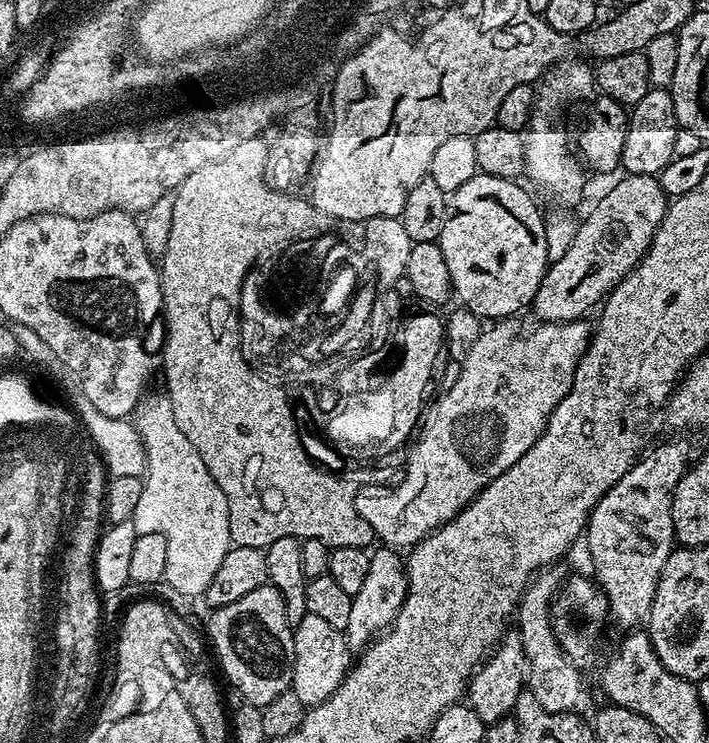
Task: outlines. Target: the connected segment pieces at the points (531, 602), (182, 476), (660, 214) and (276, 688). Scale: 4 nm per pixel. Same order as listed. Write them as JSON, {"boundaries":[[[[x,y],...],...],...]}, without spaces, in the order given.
{"boundaries":[[[[551,565],[537,573],[529,581],[516,611],[517,631],[528,662],[527,689],[534,694],[538,704],[551,713],[573,711],[582,696],[582,678],[576,662],[565,654],[551,624],[552,603],[568,574],[561,566]]],[[[167,395],[151,396],[141,403],[134,416],[134,425],[144,444],[147,468],[142,477],[142,498],[138,498],[138,510],[134,510],[131,521],[139,534],[157,532],[166,538],[166,584],[180,596],[200,598],[206,586],[210,586],[222,558],[233,547],[226,494],[210,478],[206,462],[190,446],[190,438],[178,430]]],[[[627,174],[621,177],[621,180],[589,210],[588,217],[577,223],[574,240],[570,243],[566,254],[561,259],[549,263],[546,274],[538,286],[538,294],[530,305],[531,311],[536,311],[537,321],[562,324],[565,320],[587,317],[589,315],[587,312],[592,307],[595,309],[609,292],[613,292],[635,270],[640,259],[648,253],[648,247],[666,214],[670,198],[662,190],[657,177]]],[[[270,583],[258,586],[258,590],[250,590],[250,594],[238,598],[238,602],[217,608],[211,615],[207,636],[211,651],[214,656],[216,651],[225,678],[240,691],[240,700],[261,709],[274,702],[278,694],[291,689],[294,670],[293,625],[286,618],[282,594],[278,594],[275,586]]]]}

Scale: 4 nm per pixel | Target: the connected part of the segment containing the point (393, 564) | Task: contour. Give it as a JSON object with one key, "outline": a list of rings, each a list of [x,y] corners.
{"outline":[[[387,546],[377,547],[370,555],[370,570],[366,573],[366,583],[352,598],[350,622],[346,622],[346,626],[342,629],[349,649],[365,649],[377,636],[387,630],[394,622],[407,593],[408,573],[401,553]]]}

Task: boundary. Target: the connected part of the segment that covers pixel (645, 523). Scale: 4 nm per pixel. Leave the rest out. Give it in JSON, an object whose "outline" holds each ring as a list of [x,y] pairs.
{"outline":[[[682,438],[664,442],[652,451],[649,449],[592,508],[588,527],[585,529],[584,542],[588,544],[588,552],[595,572],[594,578],[607,598],[609,617],[611,621],[613,618],[620,627],[624,628],[623,630],[639,627],[647,619],[652,608],[658,578],[661,577],[666,558],[674,550],[673,494],[677,482],[687,472],[691,463],[691,452],[689,442]]]}

